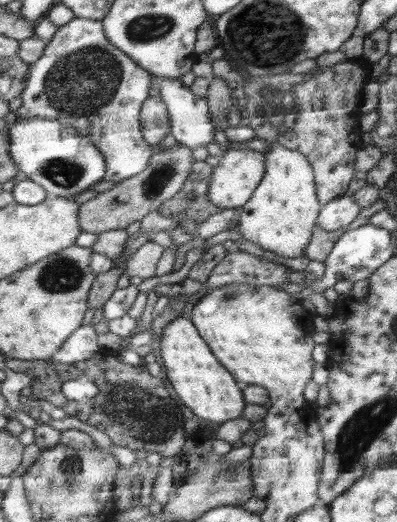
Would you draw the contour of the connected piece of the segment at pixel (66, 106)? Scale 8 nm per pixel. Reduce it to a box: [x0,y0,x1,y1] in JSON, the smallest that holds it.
[18,17,153,184]

